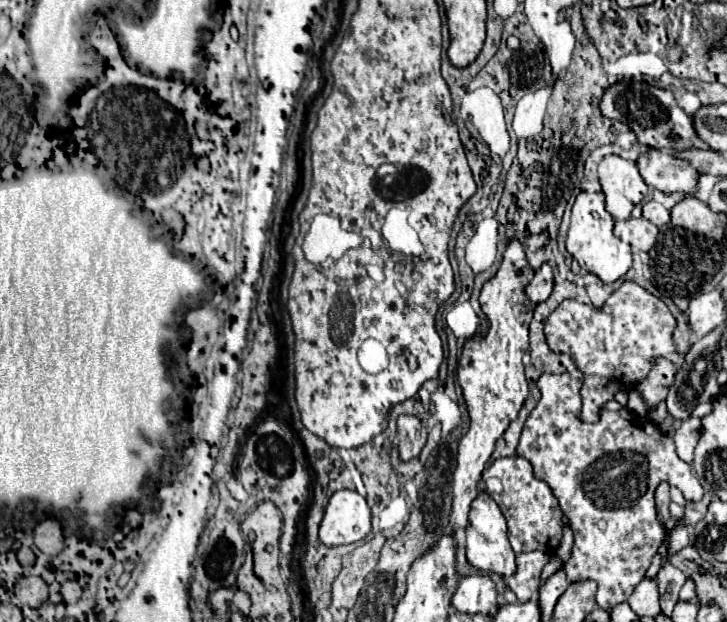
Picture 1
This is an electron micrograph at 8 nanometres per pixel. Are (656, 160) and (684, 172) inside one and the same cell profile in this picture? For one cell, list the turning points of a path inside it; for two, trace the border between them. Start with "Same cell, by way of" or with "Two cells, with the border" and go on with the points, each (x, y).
Same cell, by way of (669, 169)

